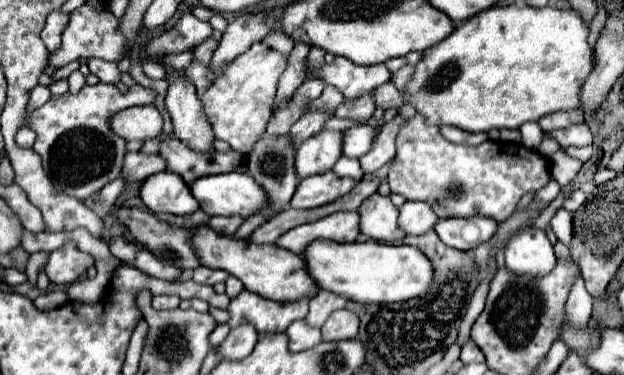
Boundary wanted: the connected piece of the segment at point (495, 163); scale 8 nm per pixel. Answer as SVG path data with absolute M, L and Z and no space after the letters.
M415 115L415 117L409 119L405 125L401 125L401 129L399 129L399 133L397 133L397 155L395 155L393 165L391 165L391 169L389 169L389 175L387 175L387 183L389 183L389 187L391 187L393 193L403 195L407 201L423 201L423 203L431 205L431 209L435 211L435 215L437 215L439 219L447 219L447 217L473 217L473 215L479 215L479 213L481 213L483 217L493 217L497 223L499 223L499 221L505 221L505 219L517 209L517 203L519 203L519 199L521 199L525 193L529 193L529 191L539 191L543 185L547 185L547 181L549 181L547 161L543 161L543 157L541 157L537 151L531 151L531 149L527 149L527 147L521 145L521 143L503 143L503 141L491 141L491 139L485 141L485 143L481 143L481 145L477 145L477 147L457 145L457 143L447 141L447 139L439 133L439 129L435 129L433 125L423 125L423 117L419 117L419 115Z

